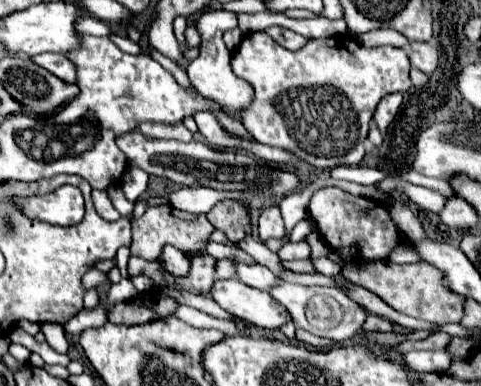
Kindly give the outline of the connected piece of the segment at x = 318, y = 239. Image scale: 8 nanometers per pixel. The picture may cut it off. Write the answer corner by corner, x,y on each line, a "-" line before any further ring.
313,231
306,241
311,246
310,258
320,258
327,255
328,247
319,233

